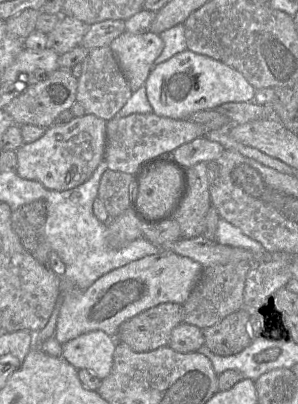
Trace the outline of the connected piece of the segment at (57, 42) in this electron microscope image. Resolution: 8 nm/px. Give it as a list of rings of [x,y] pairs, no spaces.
[[[62,16],[56,27],[47,34],[47,48],[51,48],[62,55],[81,42],[89,29],[88,24],[71,16]]]

